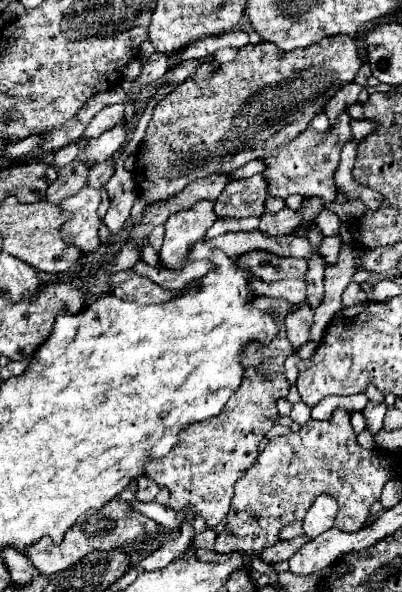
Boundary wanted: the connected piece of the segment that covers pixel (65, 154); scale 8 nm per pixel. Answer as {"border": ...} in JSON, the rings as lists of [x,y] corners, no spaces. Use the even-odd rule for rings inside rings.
{"border":[[[70,144],[70,146],[64,146],[64,148],[60,148],[58,152],[54,152],[52,154],[52,166],[54,168],[62,168],[62,166],[66,166],[68,162],[72,162],[72,160],[76,160],[78,158],[78,146],[76,144]]]}

